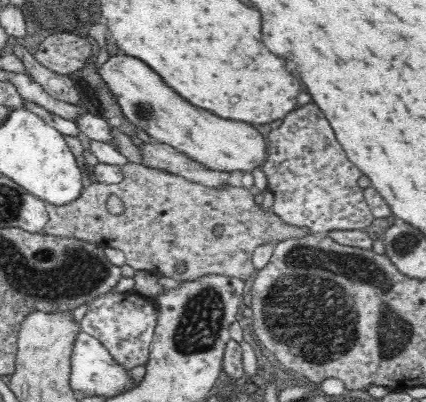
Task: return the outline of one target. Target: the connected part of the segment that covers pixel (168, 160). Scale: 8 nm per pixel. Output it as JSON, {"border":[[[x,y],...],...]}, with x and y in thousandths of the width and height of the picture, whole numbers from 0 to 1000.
{"border":[[[331,351],[322,361],[322,371],[326,371],[326,396],[340,415],[380,423],[484,463],[531,463],[538,458],[533,450],[542,433],[495,428],[493,420],[481,420],[474,410],[455,405],[432,381],[390,356]]]}

